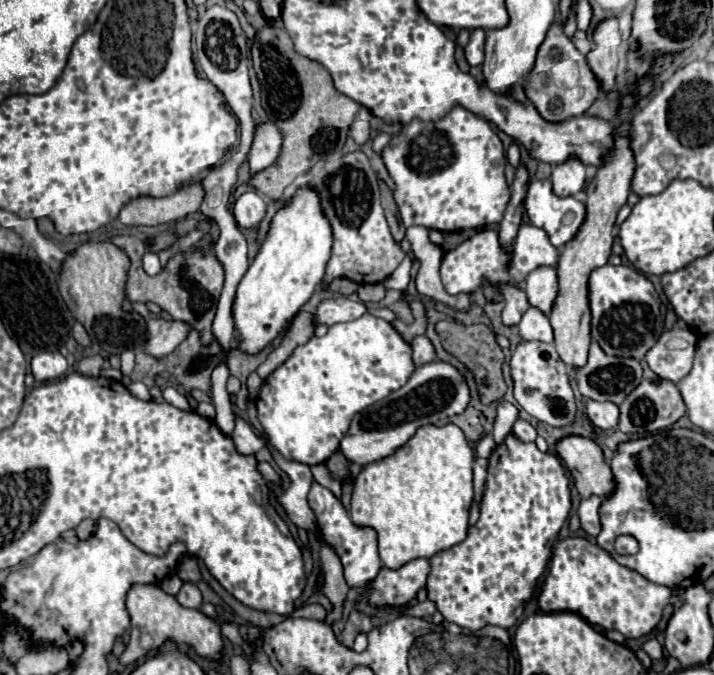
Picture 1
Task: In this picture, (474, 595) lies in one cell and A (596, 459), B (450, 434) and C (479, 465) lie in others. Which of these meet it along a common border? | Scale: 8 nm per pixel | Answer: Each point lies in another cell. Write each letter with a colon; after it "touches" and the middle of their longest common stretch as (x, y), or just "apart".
A: touches (565, 469)
B: touches (452, 545)
C: touches (485, 481)

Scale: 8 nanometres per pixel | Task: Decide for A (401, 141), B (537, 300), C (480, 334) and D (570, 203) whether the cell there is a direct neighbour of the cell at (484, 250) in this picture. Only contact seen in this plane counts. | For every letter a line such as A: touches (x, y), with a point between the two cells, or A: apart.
A: touches (477, 229)
B: touches (538, 267)
C: apart
D: touches (546, 233)

